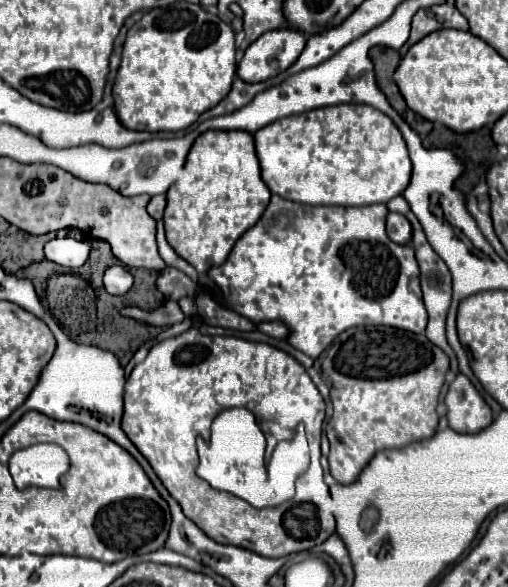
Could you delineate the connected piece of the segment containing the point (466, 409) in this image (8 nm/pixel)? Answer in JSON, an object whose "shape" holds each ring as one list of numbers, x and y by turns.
{"shape":[[458,374,454,382,450,382,444,404,448,410,448,424,456,432,480,432,492,422,492,412,488,404,482,400,478,390,464,374]]}

